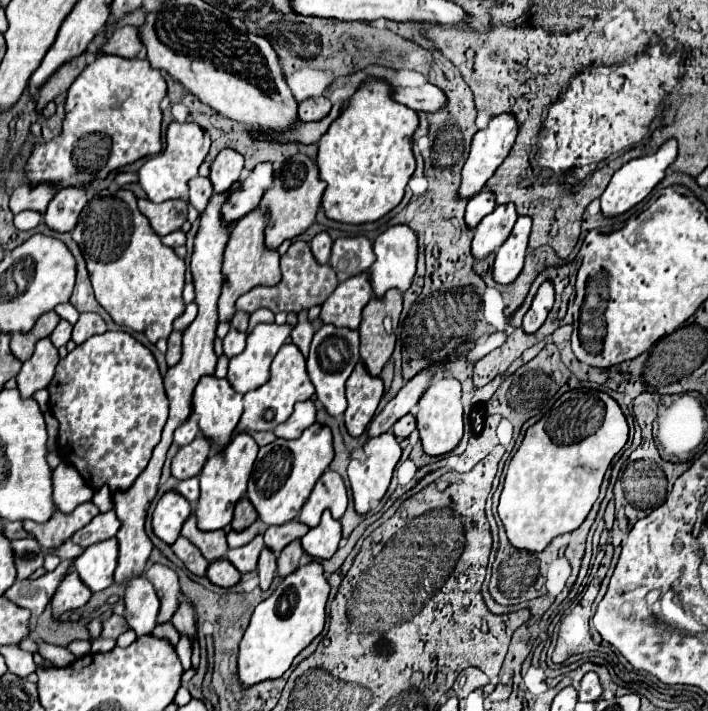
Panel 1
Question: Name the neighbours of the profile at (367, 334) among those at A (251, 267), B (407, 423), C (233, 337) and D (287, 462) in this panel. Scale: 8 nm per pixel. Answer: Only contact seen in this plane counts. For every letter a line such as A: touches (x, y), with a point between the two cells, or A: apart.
A: apart
B: apart
C: apart
D: apart

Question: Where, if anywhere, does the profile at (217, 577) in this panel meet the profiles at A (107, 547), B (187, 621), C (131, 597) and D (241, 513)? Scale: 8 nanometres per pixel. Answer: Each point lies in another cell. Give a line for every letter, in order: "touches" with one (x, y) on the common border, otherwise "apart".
A: apart
B: apart
C: apart
D: apart

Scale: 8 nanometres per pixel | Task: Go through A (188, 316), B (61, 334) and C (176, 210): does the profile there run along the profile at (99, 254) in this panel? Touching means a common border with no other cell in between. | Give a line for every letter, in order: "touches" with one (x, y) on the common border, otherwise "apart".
A: touches (177, 317)
B: apart
C: touches (148, 220)

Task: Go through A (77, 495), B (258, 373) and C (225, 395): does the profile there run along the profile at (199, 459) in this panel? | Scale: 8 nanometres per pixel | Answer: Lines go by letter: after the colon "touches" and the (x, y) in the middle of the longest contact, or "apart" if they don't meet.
A: apart
B: apart
C: touches (206, 437)

